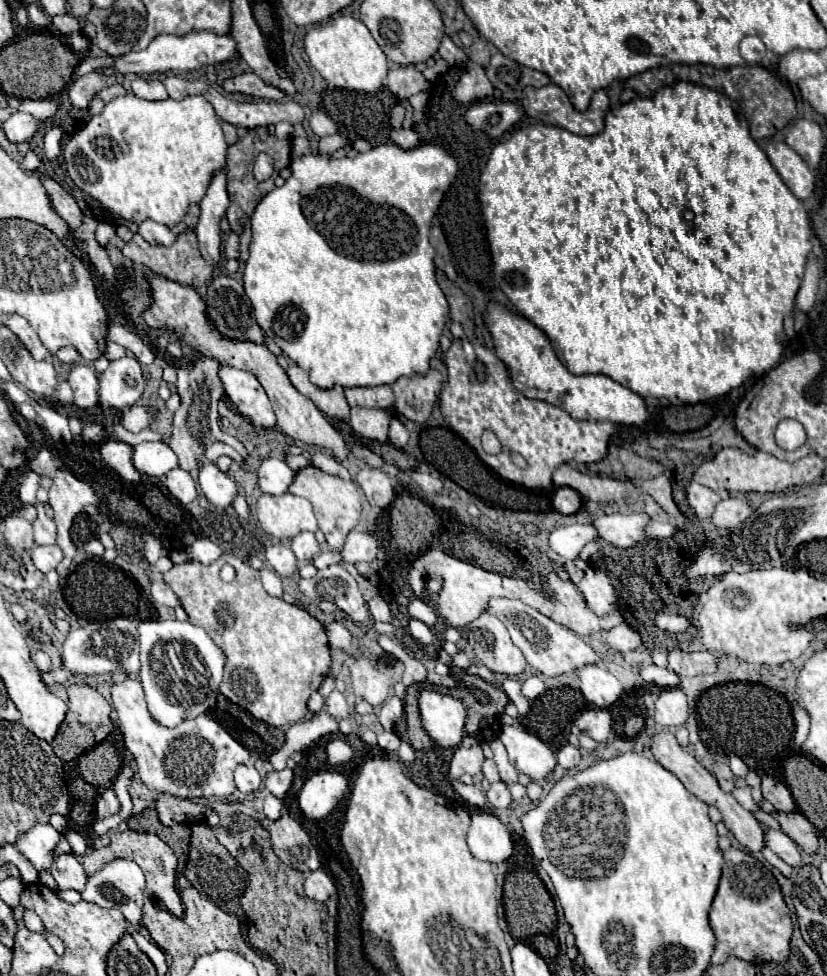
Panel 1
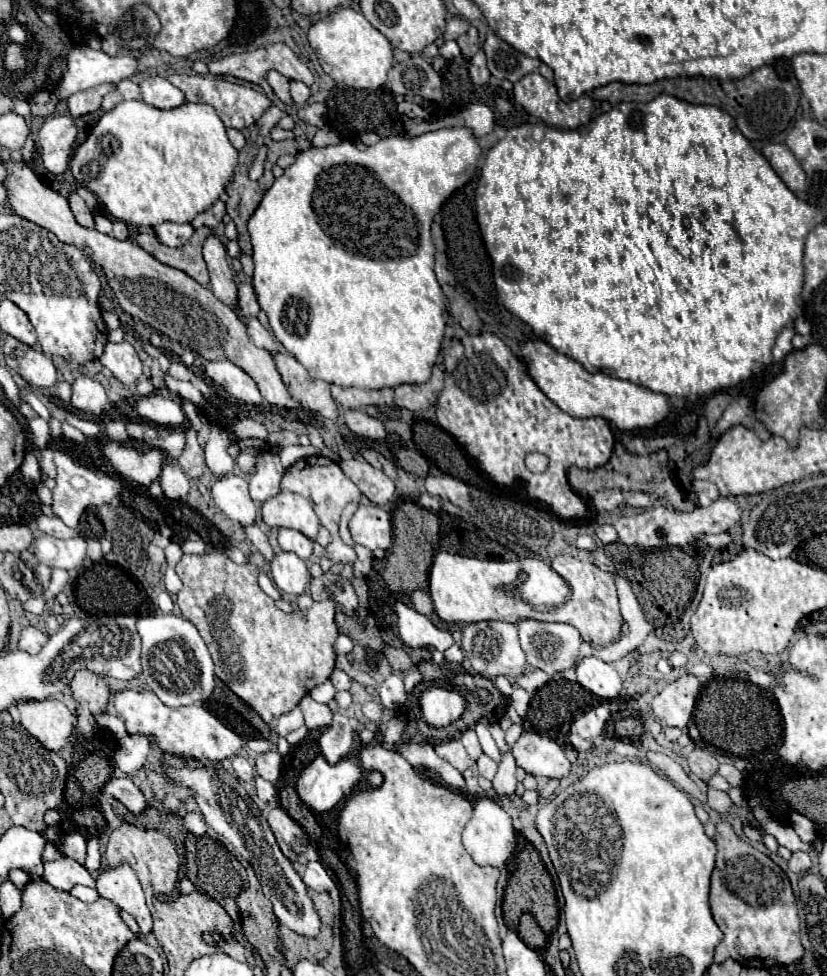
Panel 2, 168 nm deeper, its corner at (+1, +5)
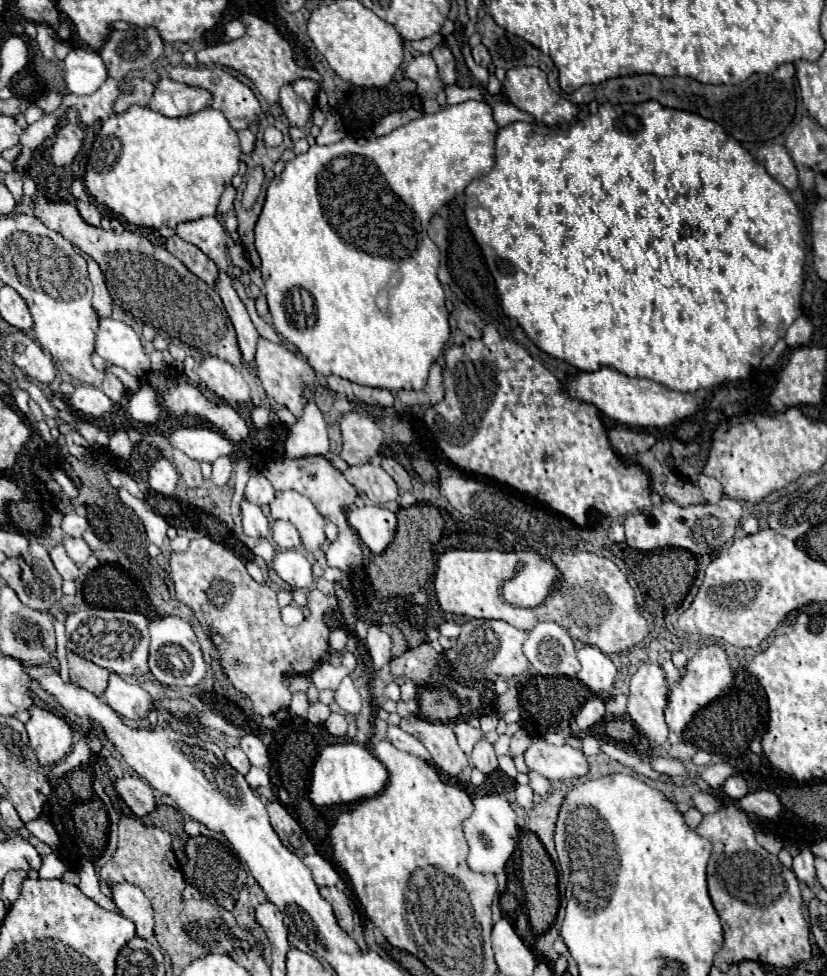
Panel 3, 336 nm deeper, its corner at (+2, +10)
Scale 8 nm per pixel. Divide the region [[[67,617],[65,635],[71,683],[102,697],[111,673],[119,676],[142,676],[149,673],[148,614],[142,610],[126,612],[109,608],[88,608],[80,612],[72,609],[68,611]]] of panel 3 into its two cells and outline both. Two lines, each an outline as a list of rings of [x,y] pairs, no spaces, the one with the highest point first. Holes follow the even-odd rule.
[[[88,608],[80,612],[72,609],[68,611],[67,617],[65,621],[67,651],[72,651],[119,676],[142,676],[149,673],[148,614],[142,610],[126,612],[109,608]]]
[[[67,651],[67,658],[70,666],[69,678],[71,683],[79,688],[84,688],[97,697],[102,697],[108,685],[110,671],[97,666],[94,662],[90,662],[76,653],[72,653],[72,651]]]

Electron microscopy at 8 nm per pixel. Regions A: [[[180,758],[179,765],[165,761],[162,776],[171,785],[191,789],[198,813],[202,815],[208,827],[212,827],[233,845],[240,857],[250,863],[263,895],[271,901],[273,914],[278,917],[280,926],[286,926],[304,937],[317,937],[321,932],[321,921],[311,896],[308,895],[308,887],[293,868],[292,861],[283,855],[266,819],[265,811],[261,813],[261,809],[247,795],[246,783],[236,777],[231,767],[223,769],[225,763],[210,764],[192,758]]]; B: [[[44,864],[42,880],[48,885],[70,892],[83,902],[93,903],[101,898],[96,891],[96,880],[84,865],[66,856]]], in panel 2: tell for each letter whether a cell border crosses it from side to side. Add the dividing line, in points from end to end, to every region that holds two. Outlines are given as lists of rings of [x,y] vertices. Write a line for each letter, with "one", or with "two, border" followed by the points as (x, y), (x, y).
A: one
B: two, border (95, 889), (78, 882), (70, 891)

